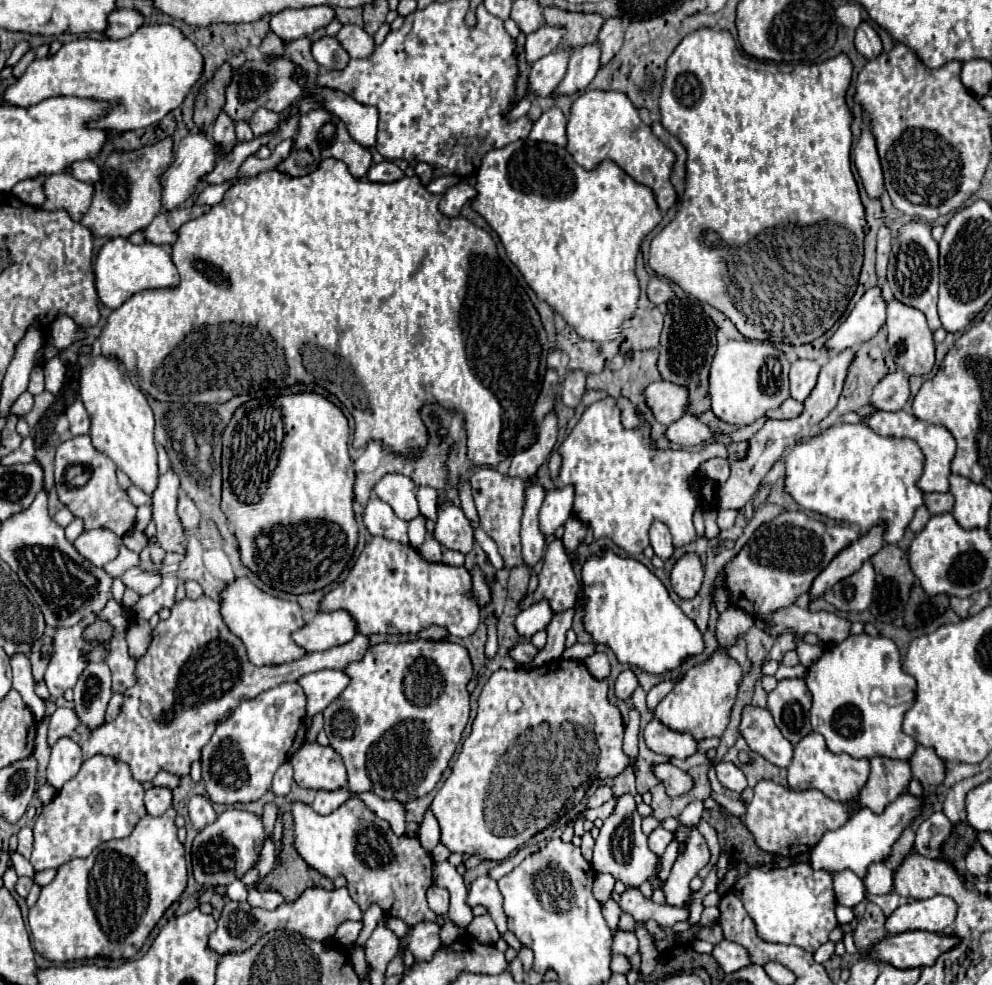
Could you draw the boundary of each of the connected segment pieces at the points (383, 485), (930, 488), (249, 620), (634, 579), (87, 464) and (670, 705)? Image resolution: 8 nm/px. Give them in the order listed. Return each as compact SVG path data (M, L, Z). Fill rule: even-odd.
M384 474L380 482L374 486L374 494L384 500L386 504L392 506L396 516L402 520L412 520L416 518L418 512L418 500L416 500L416 484L412 478L404 474Z
M874 410L874 414L870 414L866 418L866 424L870 428L874 428L878 434L896 436L896 438L910 438L910 440L914 440L920 446L920 450L924 454L924 470L922 470L916 486L922 492L946 492L948 490L950 460L952 460L954 450L956 450L956 440L954 440L954 436L944 426L936 426L936 424L928 424L924 420L918 420L916 416L908 414L906 410L898 410L898 412Z
M234 578L234 582L226 584L220 592L220 614L230 628L232 634L236 634L248 652L248 660L256 666L264 664L284 664L302 658L306 652L296 646L290 638L290 634L304 626L302 610L296 602L276 598L264 590L260 590L250 578Z
M602 548L602 554L592 554L582 564L582 588L586 598L582 618L586 632L594 642L610 646L622 664L662 674L678 668L690 654L702 652L702 632L642 562L620 558L608 548Z
M74 436L66 442L62 442L56 450L56 490L58 498L78 516L84 518L84 528L96 528L104 526L116 532L118 536L124 536L134 526L136 506L130 502L126 490L120 488L116 480L116 464L102 452L98 452L90 436Z
M716 650L706 662L696 664L686 672L686 676L676 684L676 688L664 700L660 700L654 710L654 716L672 730L692 732L696 740L722 736L730 722L730 712L736 702L742 676L742 668L732 656L726 650Z

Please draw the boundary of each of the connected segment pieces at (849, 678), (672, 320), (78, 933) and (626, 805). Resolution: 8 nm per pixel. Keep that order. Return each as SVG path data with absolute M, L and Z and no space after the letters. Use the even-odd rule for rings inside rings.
M868 634L848 636L848 640L828 646L824 654L808 668L806 686L812 692L812 730L826 738L828 750L832 752L846 752L854 758L872 758L872 756L888 756L898 760L908 760L916 748L916 742L902 732L902 718L904 712L914 704L916 696L916 680L902 670L900 652L896 644L884 636L872 638ZM872 688L880 688L888 698L896 698L896 704L870 702Z
M672 302L664 318L664 328L660 334L660 354L658 354L658 372L664 380L678 386L686 386L690 392L686 412L700 416L710 410L708 400L708 368L716 352L716 326L712 318L702 310L698 302Z
M170 808L162 816L144 816L128 838L102 842L88 858L76 858L62 864L56 878L42 888L38 902L30 908L28 926L32 946L38 954L54 964L86 958L132 958L146 942L150 930L162 918L166 908L176 902L186 888L184 846L176 838L176 810Z
M622 794L616 802L614 812L604 820L604 826L600 828L600 836L596 838L594 856L592 856L592 868L596 872L608 872L616 880L622 880L626 886L640 888L640 884L652 876L654 864L658 856L648 848L646 834L640 828L642 816L636 810L636 802L632 794Z

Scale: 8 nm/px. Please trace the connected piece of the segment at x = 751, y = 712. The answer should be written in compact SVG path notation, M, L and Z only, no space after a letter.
M754 704L744 706L740 734L752 750L758 750L758 754L762 754L774 766L788 768L792 760L792 744L774 726L768 708L760 708Z

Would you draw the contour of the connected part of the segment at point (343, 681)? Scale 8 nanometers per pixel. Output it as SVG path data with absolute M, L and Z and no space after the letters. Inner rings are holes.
M320 670L302 676L298 684L308 698L306 712L312 718L316 712L322 712L348 686L348 676L342 670Z

